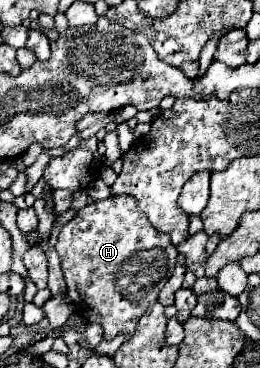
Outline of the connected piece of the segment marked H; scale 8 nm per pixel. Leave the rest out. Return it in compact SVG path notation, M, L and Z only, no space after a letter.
M114 195L104 201L94 201L82 207L72 221L68 221L58 235L56 251L62 261L62 271L66 279L66 297L74 305L76 313L80 313L88 323L100 323L104 327L104 339L114 339L120 331L124 335L132 335L138 319L144 315L148 307L152 307L170 279L178 249L170 243L170 235L156 231L150 227L146 215L138 211L134 197L130 195Z

